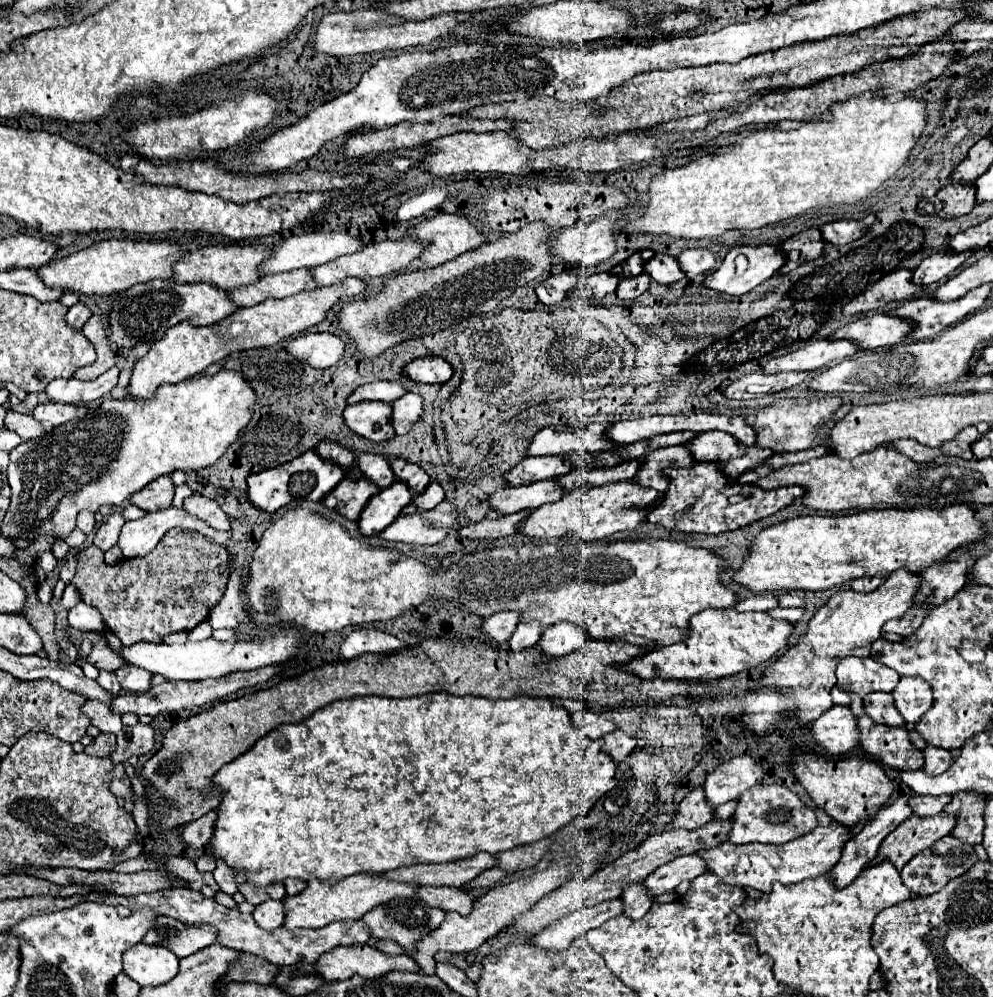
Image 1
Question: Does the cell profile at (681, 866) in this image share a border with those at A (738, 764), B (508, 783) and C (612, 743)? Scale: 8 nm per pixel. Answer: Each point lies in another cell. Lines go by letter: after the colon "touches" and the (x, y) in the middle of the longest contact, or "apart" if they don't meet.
A: apart
B: apart
C: apart

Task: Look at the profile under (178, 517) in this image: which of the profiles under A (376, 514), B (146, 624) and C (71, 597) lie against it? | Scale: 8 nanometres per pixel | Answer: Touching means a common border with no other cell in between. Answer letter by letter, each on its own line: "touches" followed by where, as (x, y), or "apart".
A: apart
B: touches (183, 529)
C: apart

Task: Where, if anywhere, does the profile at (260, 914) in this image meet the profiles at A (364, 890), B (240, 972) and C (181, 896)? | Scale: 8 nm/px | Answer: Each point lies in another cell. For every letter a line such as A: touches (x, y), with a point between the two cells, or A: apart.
A: touches (284, 912)
B: apart
C: touches (263, 928)

